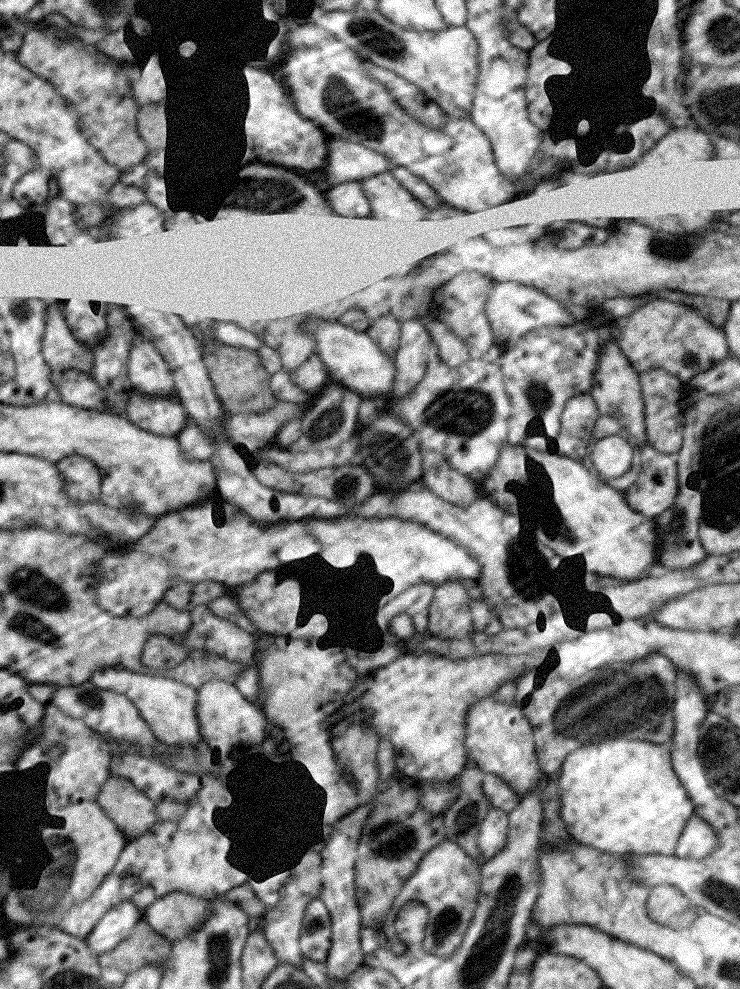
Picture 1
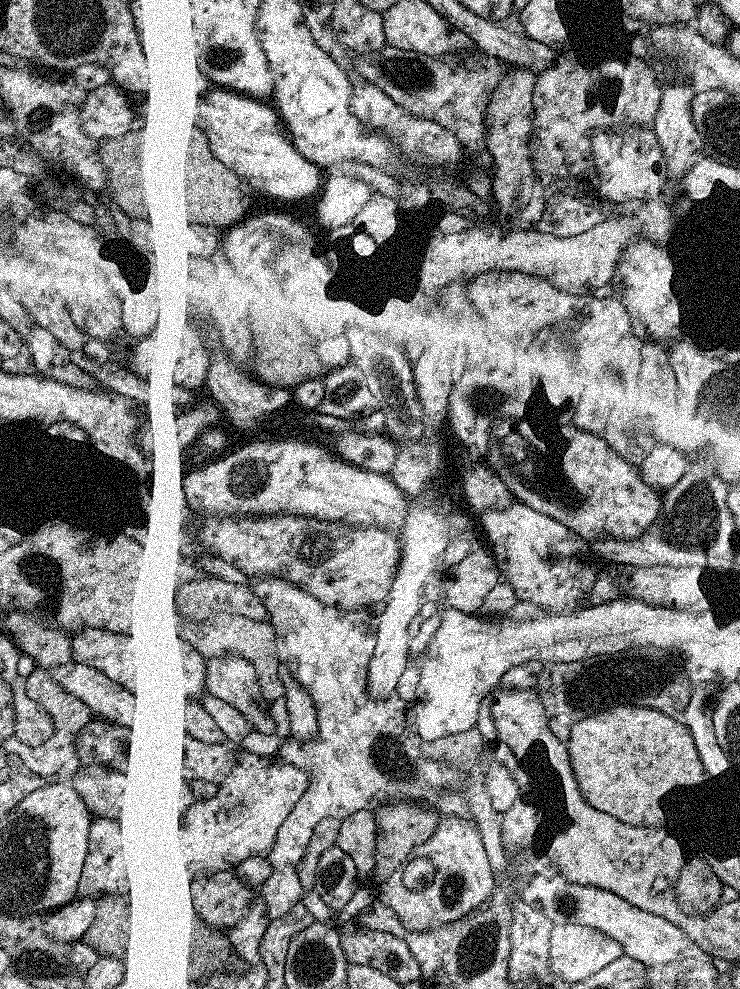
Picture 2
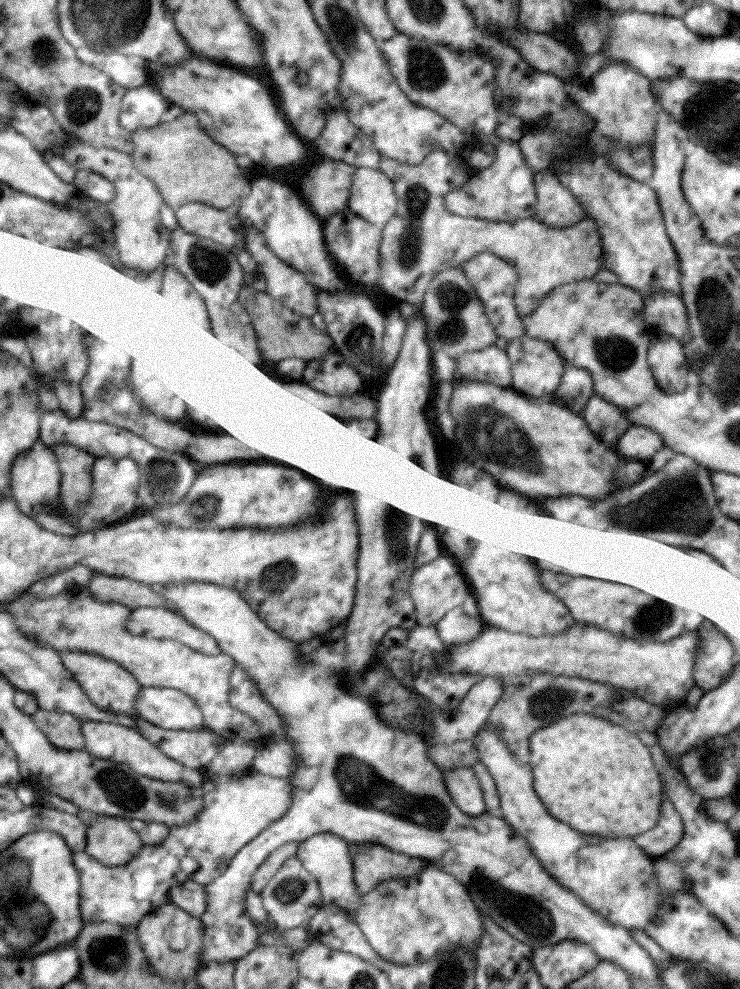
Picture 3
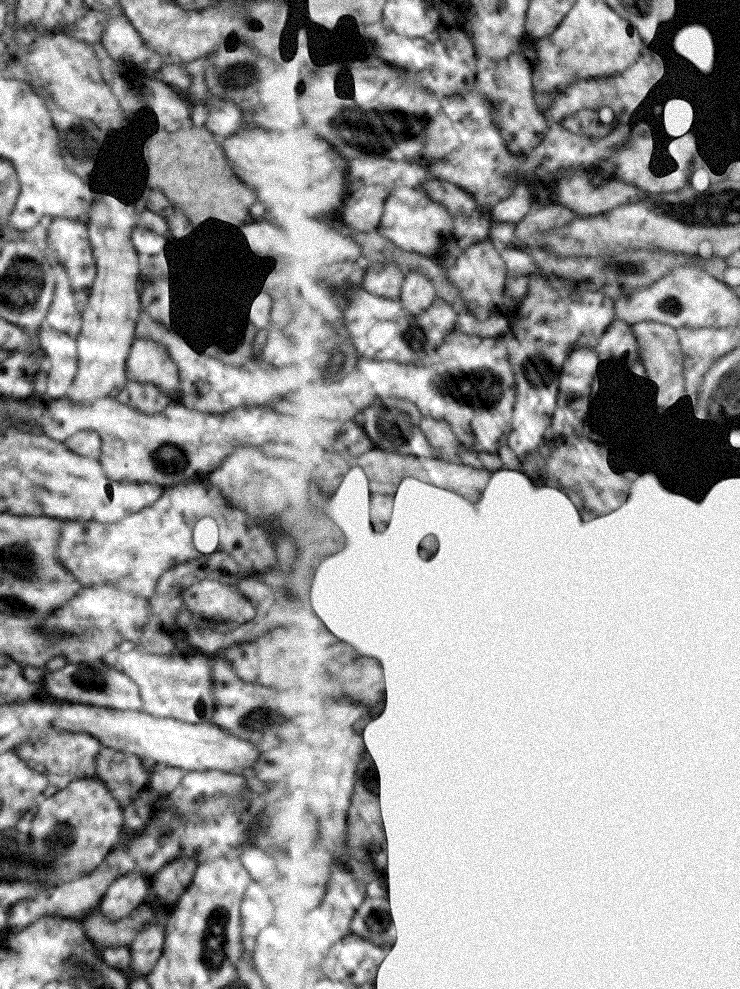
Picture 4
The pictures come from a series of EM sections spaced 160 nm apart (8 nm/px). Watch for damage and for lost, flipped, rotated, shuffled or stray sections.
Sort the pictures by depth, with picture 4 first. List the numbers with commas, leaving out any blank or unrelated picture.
4, 1, 2, 3

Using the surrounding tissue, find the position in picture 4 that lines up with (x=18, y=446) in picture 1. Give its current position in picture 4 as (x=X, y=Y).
(x=14, y=425)

